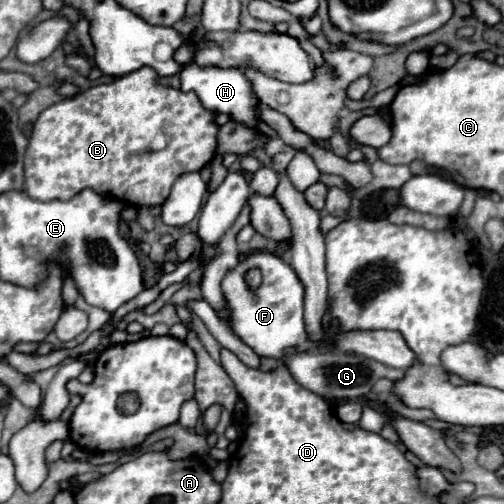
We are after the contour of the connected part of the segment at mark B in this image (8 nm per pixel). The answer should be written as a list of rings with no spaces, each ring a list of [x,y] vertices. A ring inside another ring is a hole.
[[[140,68],[110,84],[98,84],[74,98],[66,98],[38,116],[24,158],[24,188],[34,200],[70,200],[84,188],[92,188],[94,192],[110,194],[106,198],[122,200],[128,206],[156,206],[168,198],[170,188],[180,174],[198,172],[214,158],[216,132],[218,124],[214,122],[214,112],[206,110],[194,92],[184,94],[182,90],[158,86],[156,70]],[[158,134],[164,134],[166,146],[162,150],[150,150],[150,144]]]

